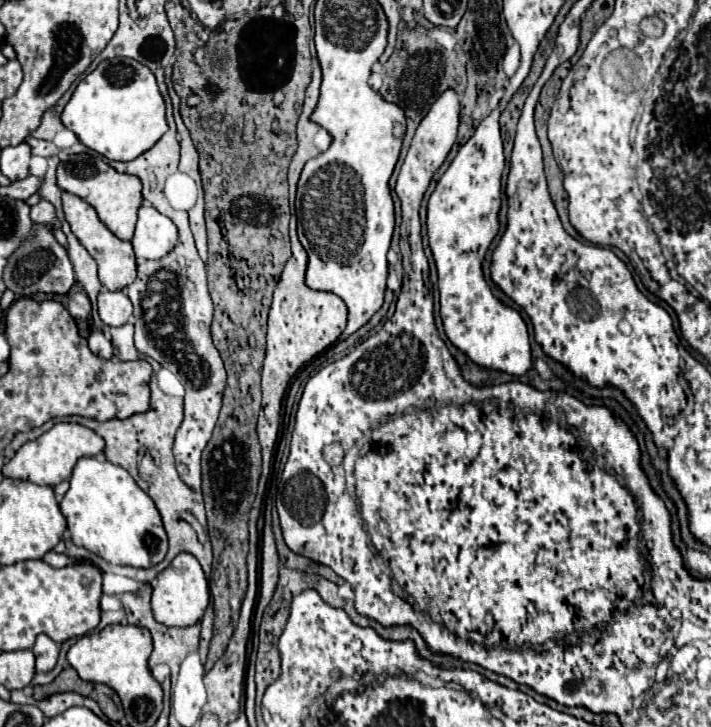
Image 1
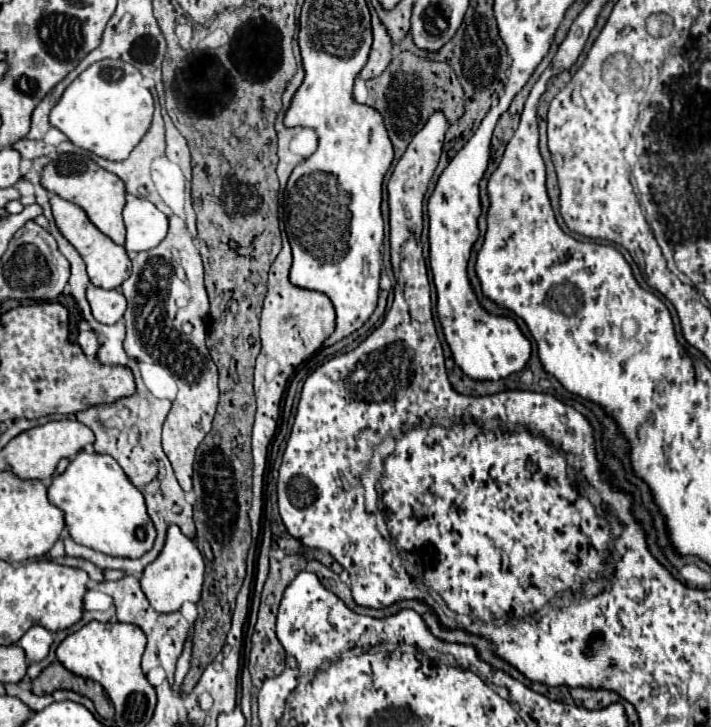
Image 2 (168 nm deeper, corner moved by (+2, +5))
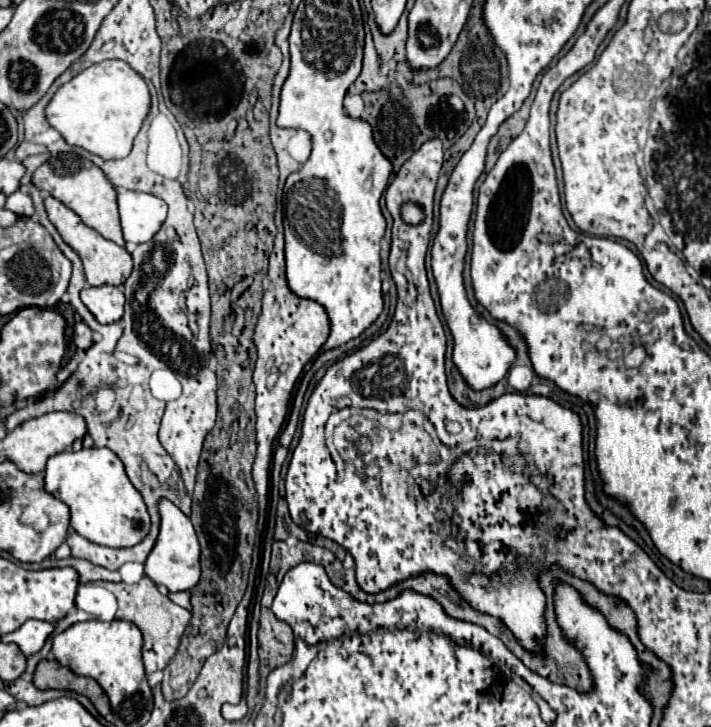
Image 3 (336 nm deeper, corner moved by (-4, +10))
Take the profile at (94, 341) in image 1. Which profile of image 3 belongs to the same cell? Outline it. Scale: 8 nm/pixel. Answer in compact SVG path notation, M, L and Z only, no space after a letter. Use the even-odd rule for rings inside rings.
M77 322L75 332L73 332L73 342L77 348L87 350L93 344L93 330L85 322Z

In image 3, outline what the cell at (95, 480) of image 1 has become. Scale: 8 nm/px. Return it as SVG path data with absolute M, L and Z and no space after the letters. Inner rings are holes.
M83 448L79 452L61 452L51 456L45 470L45 490L69 506L71 526L75 528L77 534L81 534L89 542L109 548L127 548L143 542L145 536L149 534L151 518L143 502L143 496L127 478L119 456L109 448Z

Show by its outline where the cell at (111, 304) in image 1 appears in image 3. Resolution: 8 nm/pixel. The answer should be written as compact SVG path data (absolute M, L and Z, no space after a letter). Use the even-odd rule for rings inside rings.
M85 284L85 288L81 290L81 300L101 324L117 322L123 316L125 294L117 286L91 286L91 284Z

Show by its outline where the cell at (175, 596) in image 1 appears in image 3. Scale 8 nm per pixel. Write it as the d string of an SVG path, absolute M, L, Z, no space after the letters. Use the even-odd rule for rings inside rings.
M165 498L159 502L159 512L161 512L161 532L159 532L155 550L151 550L145 562L145 574L157 586L165 586L169 592L193 590L201 578L201 546L199 546L195 528L191 520L173 502Z

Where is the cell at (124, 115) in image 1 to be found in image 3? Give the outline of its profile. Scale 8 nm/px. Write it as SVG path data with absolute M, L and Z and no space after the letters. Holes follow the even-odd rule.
M103 60L63 84L47 104L45 116L69 144L81 146L109 160L125 158L131 152L133 140L141 130L149 108L151 94L141 74L123 60Z

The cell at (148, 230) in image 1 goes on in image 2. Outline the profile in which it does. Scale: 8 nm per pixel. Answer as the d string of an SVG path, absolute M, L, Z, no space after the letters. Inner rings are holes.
M129 197L123 207L125 221L125 249L127 253L147 251L157 247L167 235L167 217L151 201Z

